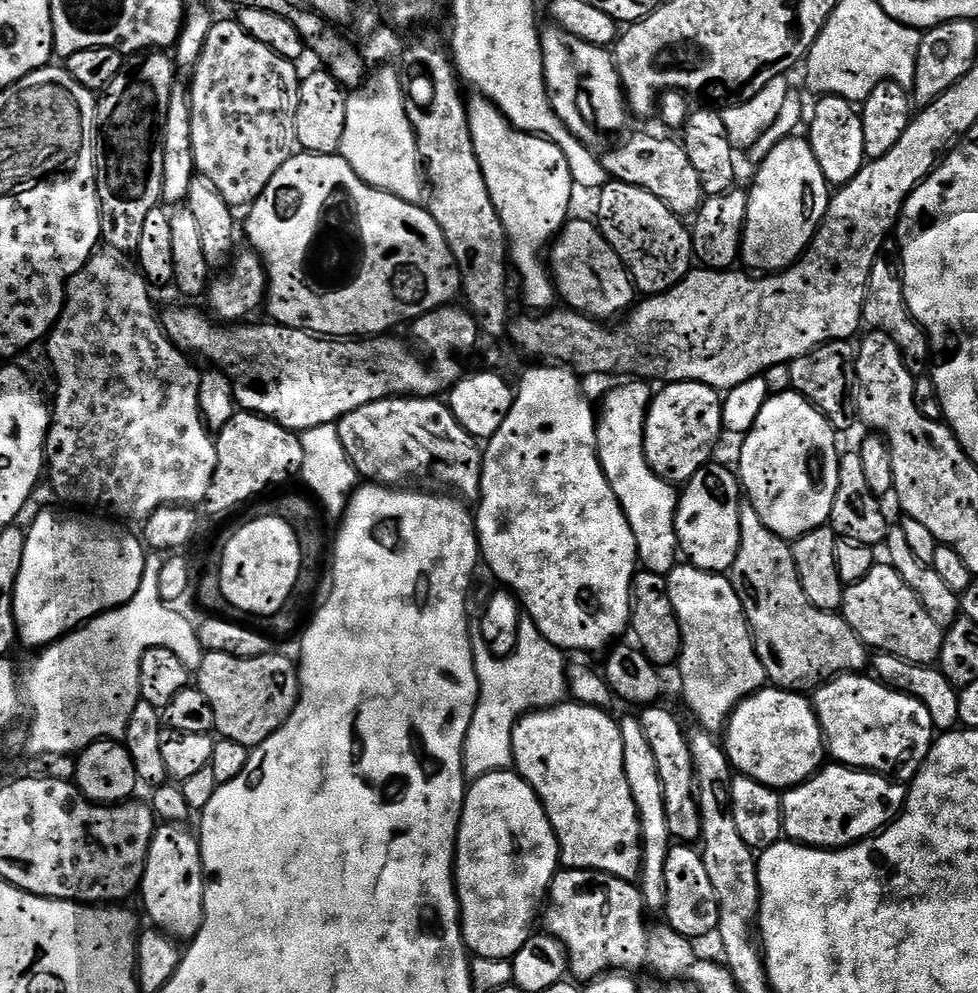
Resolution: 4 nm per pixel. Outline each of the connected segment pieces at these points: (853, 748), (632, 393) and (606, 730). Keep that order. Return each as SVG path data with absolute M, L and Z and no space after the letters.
M872 674L833 676L815 689L814 711L820 718L831 759L845 768L879 772L908 782L924 764L934 743L930 710L924 703L889 688Z
M642 381L624 384L616 388L604 400L604 405L598 408L598 423L596 426L596 451L600 464L604 467L606 478L610 482L610 490L614 490L614 498L618 498L620 509L630 522L630 530L634 530L636 543L636 558L639 567L645 572L669 573L678 563L680 543L676 533L676 505L678 503L678 488L657 474L648 464L644 453L644 423L648 421L648 409L652 406L654 388Z
M564 702L554 708L545 708L528 713L514 726L512 735L512 763L521 778L536 791L536 797L548 815L550 826L560 843L560 864L566 868L592 868L596 872L608 872L623 880L635 881L640 875L640 819L638 810L634 806L634 798L630 794L630 786L626 782L624 763L622 762L622 734L619 723L608 717L609 713L602 708L595 708L589 704Z

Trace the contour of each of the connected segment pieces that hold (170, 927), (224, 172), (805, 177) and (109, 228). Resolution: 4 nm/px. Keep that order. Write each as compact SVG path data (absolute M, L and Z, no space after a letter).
M164 822L157 827L152 836L148 857L144 863L144 876L140 880L138 896L144 899L144 912L151 923L161 932L173 938L191 938L198 934L204 921L204 863L200 857L200 841L197 833L192 832L180 822Z
M217 19L210 34L206 34L206 46L202 46L202 54L190 73L192 157L197 173L217 187L218 194L226 198L233 210L251 206L262 190L266 190L270 178L282 170L282 162L297 151L294 122L298 118L298 90L302 76L296 73L296 68L293 61L282 58L270 50L270 46L262 46L262 42L250 38L250 34L242 30L239 19Z
M800 134L778 142L755 172L752 188L747 189L748 209L744 237L740 240L740 260L753 273L771 274L792 267L811 244L828 209L830 185L822 174L822 166L818 166L818 158L814 158L814 150Z
M152 50L147 54L141 55L139 58L133 59L133 62L125 63L124 71L120 73L118 78L114 78L114 82L110 82L110 86L105 88L99 97L96 106L96 133L94 134L94 158L96 159L96 189L98 190L98 198L100 199L100 238L101 241L113 253L116 254L134 254L138 250L138 242L142 235L142 225L146 222L146 218L150 215L150 210L158 207L162 200L162 162L164 155L162 154L162 136L164 135L164 119L168 113L168 107L172 101L174 85L172 79L178 76L178 69L174 63L173 57L164 50Z

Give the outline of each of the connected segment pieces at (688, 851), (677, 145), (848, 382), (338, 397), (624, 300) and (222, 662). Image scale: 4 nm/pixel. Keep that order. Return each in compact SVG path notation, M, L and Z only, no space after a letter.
M680 842L668 849L666 858L666 902L662 909L666 914L666 923L678 934L689 938L708 936L720 927L720 903L714 886L710 883L710 874L706 874L706 862L699 851L687 843Z
M632 136L621 148L612 148L608 153L603 153L602 159L611 179L621 180L654 194L654 198L666 202L666 206L670 206L670 210L681 218L691 217L705 199L702 186L698 182L698 170L694 170L679 139Z
M830 340L793 360L787 369L791 387L801 392L832 422L832 427L843 430L858 412L858 385L856 382L856 354L858 348L852 340Z
M172 308L165 316L163 313L164 332L177 348L189 353L197 352L213 360L216 363L213 365L231 378L232 393L236 395L236 403L243 411L269 417L297 434L314 426L336 424L350 410L375 400L439 397L453 379L448 368L441 372L432 368L428 372L427 366L402 341L391 340L393 337L388 334L379 338L321 338L297 328L284 328L275 322L248 322L243 326L225 326L220 322L212 324L213 317L208 316L203 316L196 308Z
M569 219L551 241L550 271L559 299L565 300L571 311L589 320L612 322L615 316L623 317L637 303L638 293L622 258L618 258L610 242L606 242L599 227L588 220Z
M204 652L200 657L200 666L194 672L195 687L206 694L210 706L214 706L215 731L223 739L242 742L249 750L257 748L270 734L274 734L290 718L296 700L300 697L300 678L298 668L284 656L269 654L266 656L238 657L230 654Z

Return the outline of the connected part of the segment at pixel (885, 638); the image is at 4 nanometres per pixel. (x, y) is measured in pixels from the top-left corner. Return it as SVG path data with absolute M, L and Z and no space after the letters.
M878 562L870 570L870 574L866 574L866 578L845 587L842 615L844 621L854 630L854 634L858 634L860 641L877 653L892 652L898 658L915 664L932 664L940 659L945 629L940 628L938 622L930 618L930 614L926 614L926 606L918 602L918 594L914 594L914 590L906 586L906 582L891 563Z

